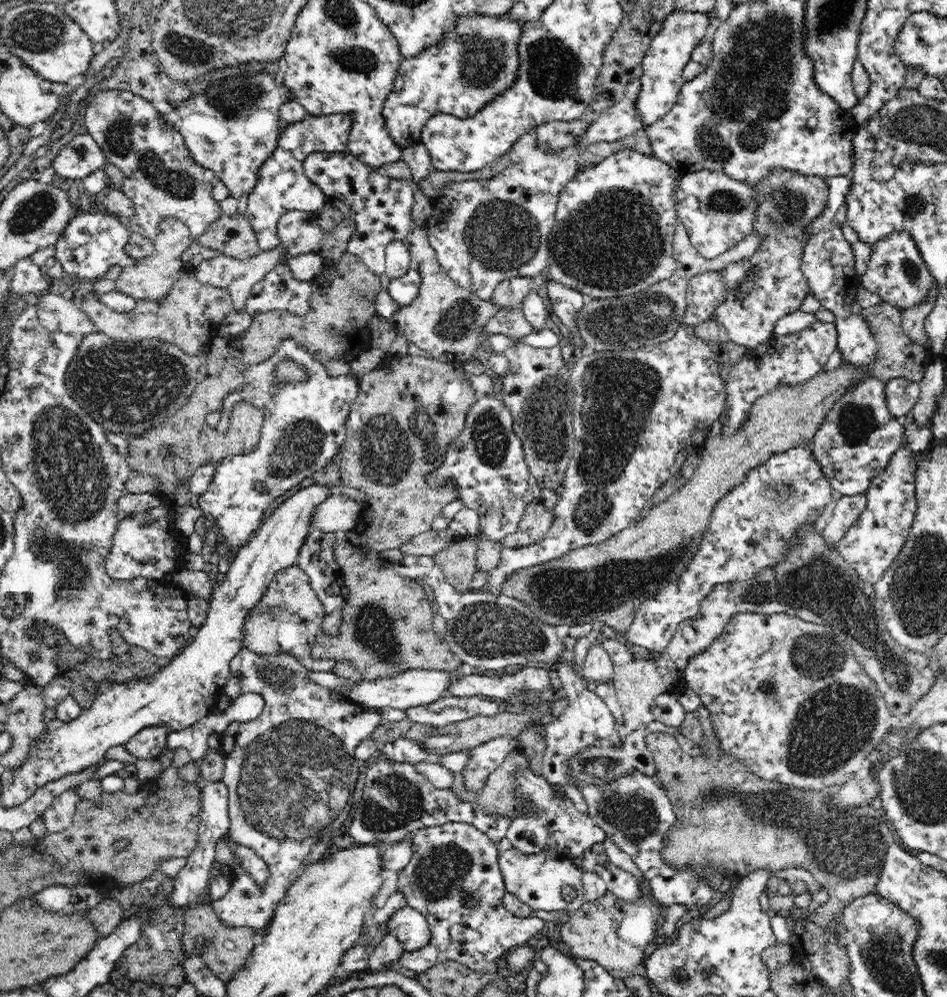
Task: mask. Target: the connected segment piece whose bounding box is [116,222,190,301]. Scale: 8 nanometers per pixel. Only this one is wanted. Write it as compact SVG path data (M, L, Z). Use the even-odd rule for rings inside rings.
M164 222L164 230L160 230L158 234L158 242L156 242L156 252L152 258L143 258L132 268L124 268L120 280L116 282L120 292L135 298L137 301L151 298L157 300L162 298L172 285L187 270L186 264L182 262L180 256L189 244L190 233L186 225L180 222Z

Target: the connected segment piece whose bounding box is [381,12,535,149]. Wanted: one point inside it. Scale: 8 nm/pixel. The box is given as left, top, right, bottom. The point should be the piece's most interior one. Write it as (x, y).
(476, 61)

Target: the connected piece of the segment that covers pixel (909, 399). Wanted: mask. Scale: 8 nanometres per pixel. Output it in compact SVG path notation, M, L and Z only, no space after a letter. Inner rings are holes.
M895 378L883 386L886 409L891 416L900 420L909 415L910 410L920 397L920 386L905 378Z

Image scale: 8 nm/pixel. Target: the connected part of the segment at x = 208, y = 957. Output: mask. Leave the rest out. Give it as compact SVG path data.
M209 905L198 906L186 912L184 916L183 950L200 954L204 962L222 981L230 979L248 960L260 932L254 926L234 926L220 919L220 916Z

